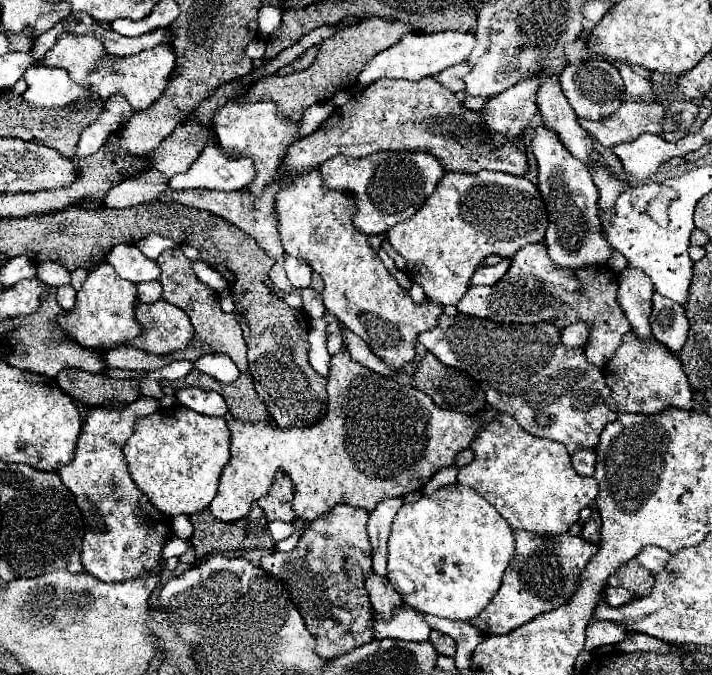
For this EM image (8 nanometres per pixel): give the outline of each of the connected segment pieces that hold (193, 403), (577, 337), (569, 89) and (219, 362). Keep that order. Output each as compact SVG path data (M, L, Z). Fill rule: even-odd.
M183 388L175 394L177 402L205 416L225 416L227 404L219 392L205 392L199 388Z
M581 320L575 324L569 324L563 334L561 334L561 344L575 348L575 346L585 346L587 344L587 336L591 334L591 326L583 324Z
M581 60L577 64L569 64L559 76L559 82L575 114L585 120L603 120L611 116L617 112L617 106L625 96L623 78L619 76L619 70L607 60Z
M223 354L201 356L195 362L195 368L201 368L205 374L209 374L209 376L221 380L221 382L235 382L241 374L237 364L229 356L223 356Z

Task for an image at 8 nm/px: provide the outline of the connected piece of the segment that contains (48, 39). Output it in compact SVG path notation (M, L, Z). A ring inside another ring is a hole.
M55 26L55 28L51 28L51 30L36 38L34 47L30 51L34 63L38 63L44 57L47 50L54 46L61 32L63 32L63 26Z

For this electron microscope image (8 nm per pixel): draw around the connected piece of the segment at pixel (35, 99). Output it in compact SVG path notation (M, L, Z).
M35 64L25 70L27 90L23 98L35 106L65 106L87 96L65 68Z

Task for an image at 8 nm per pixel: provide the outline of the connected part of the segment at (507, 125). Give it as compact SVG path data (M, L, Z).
M531 76L499 96L493 96L483 108L487 126L493 132L505 134L507 138L525 134L533 116L537 114L535 88L539 88L539 80Z

